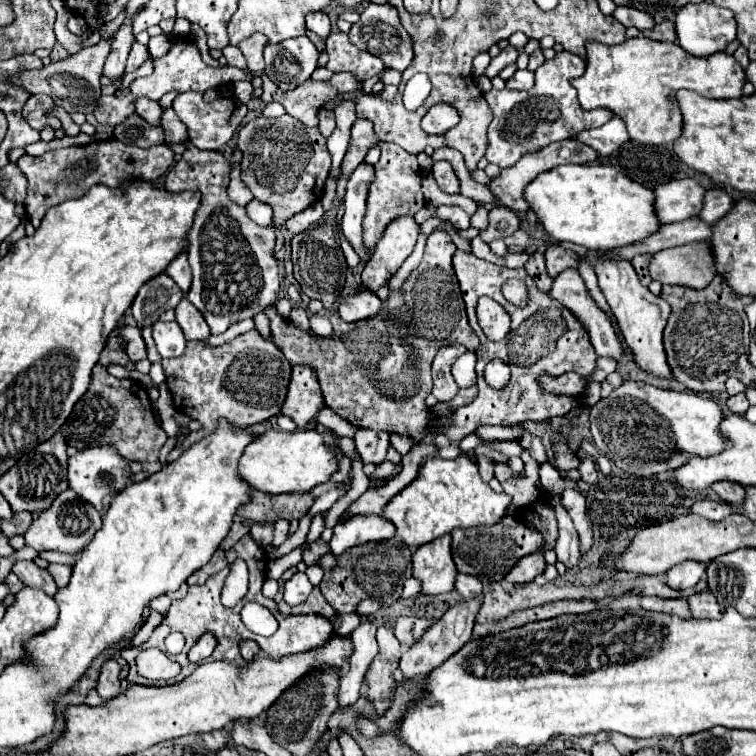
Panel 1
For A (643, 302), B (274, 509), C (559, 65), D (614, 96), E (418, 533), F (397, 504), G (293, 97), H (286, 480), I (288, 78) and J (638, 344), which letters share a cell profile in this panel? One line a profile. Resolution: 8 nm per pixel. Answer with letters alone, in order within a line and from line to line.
A J
B
C
D
E F
G
H
I

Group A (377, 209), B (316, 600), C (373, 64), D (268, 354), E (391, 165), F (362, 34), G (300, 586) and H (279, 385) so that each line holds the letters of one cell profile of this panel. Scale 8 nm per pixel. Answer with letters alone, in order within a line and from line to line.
A E
B
C
D H
F
G

